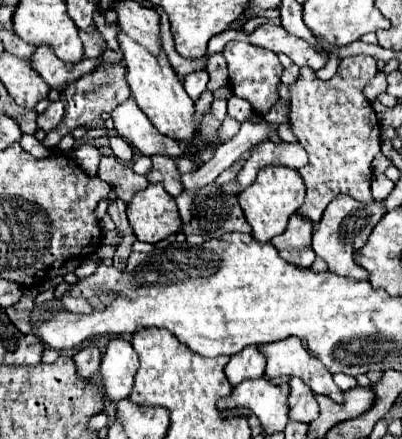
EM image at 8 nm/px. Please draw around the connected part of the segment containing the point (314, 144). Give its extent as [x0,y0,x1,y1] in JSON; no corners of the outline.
[291,55,381,225]

